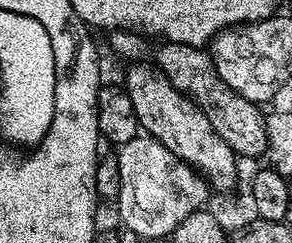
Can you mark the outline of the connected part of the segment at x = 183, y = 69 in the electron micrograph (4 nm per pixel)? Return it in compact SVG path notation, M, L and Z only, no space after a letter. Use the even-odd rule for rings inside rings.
M161 42L158 45L151 57L157 71L162 72L178 90L188 94L199 105L203 114L207 114L207 122L215 126L215 134L219 134L219 138L227 142L229 149L241 158L257 156L260 152L262 155L266 113L258 105L231 91L224 84L215 70L208 51L204 47L196 48L186 44Z

